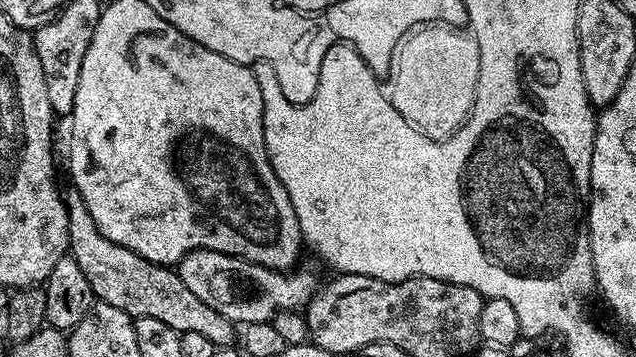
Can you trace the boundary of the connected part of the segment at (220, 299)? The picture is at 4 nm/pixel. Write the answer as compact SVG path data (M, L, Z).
M197 248L178 261L176 271L184 286L188 286L188 290L192 290L192 294L196 294L200 302L212 306L212 310L224 314L224 318L241 326L248 322L272 321L274 315L280 311L305 309L318 291L320 280L302 267L298 266L285 272L265 268L250 260L242 260L239 256Z

